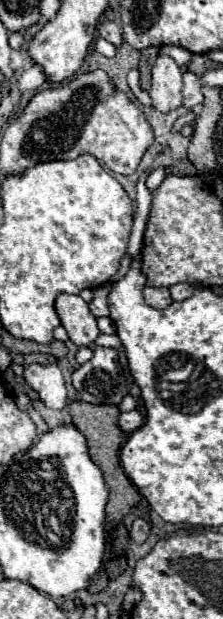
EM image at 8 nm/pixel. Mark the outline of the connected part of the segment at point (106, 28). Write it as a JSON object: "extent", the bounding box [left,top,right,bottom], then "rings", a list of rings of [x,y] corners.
{"extent":[98,20,124,46],"rings":[[[104,20],[98,24],[98,32],[102,38],[106,38],[108,42],[112,42],[114,46],[120,46],[124,40],[122,40],[122,32],[120,32],[120,26],[112,20]]]}

